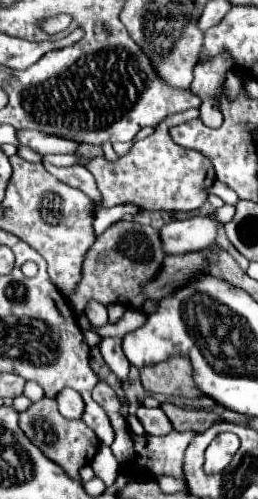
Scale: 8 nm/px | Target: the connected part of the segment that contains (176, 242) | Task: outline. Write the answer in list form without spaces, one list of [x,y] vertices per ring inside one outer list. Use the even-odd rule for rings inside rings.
[[[223,205],[213,215],[197,215],[183,221],[171,221],[161,229],[161,241],[165,253],[189,253],[201,251],[215,243],[219,225],[233,219],[235,207]]]

